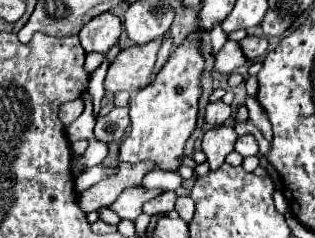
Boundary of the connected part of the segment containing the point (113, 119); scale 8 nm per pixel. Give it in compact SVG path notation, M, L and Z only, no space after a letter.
M113 108L107 116L99 116L95 124L95 138L101 142L119 142L129 126L129 108Z

